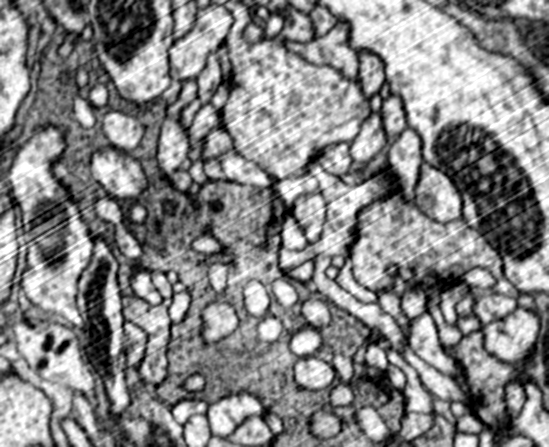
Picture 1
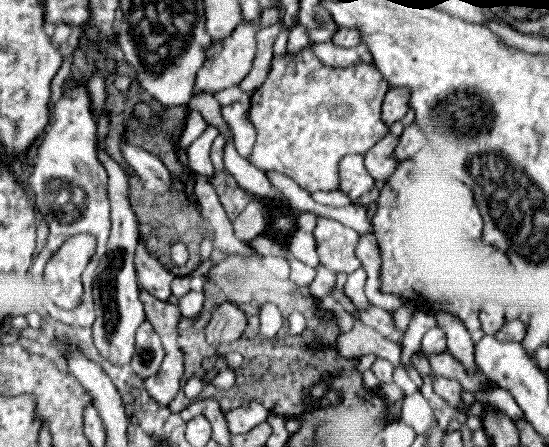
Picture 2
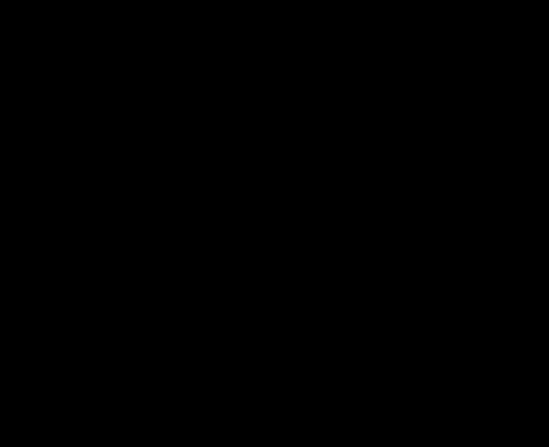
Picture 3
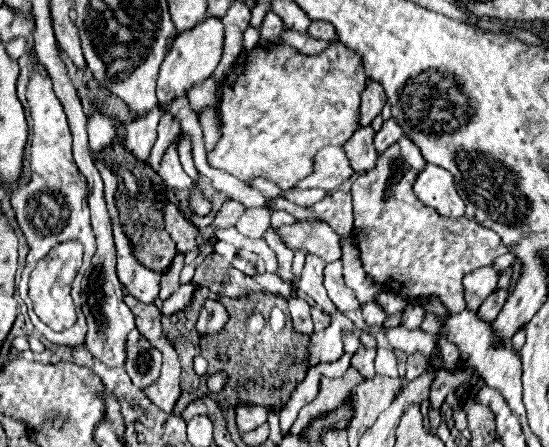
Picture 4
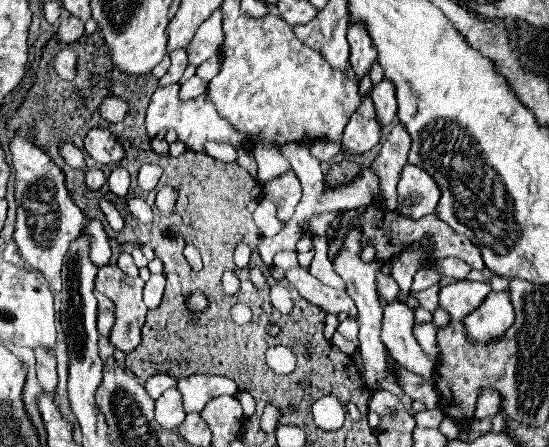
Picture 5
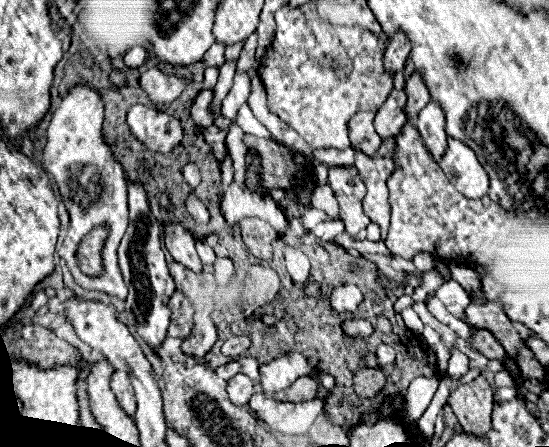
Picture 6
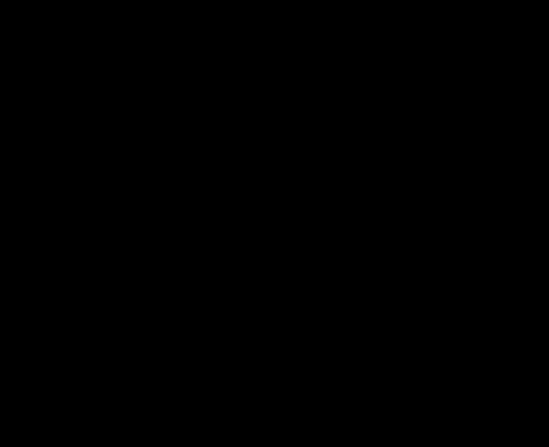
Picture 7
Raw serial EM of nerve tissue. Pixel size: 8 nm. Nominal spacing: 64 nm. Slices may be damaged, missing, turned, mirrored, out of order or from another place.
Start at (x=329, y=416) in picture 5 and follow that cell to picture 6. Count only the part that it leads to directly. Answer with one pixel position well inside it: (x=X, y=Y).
(x=421, y=393)

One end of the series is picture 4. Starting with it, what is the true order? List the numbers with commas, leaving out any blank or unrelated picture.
4, 2, 6, 1, 5

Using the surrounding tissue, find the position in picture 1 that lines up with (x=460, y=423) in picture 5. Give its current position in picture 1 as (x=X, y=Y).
(x=493, y=425)

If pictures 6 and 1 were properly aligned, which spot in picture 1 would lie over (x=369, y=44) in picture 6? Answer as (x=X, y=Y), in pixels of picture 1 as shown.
(x=341, y=78)

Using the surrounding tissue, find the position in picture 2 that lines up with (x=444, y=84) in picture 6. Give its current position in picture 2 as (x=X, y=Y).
(x=444, y=128)

